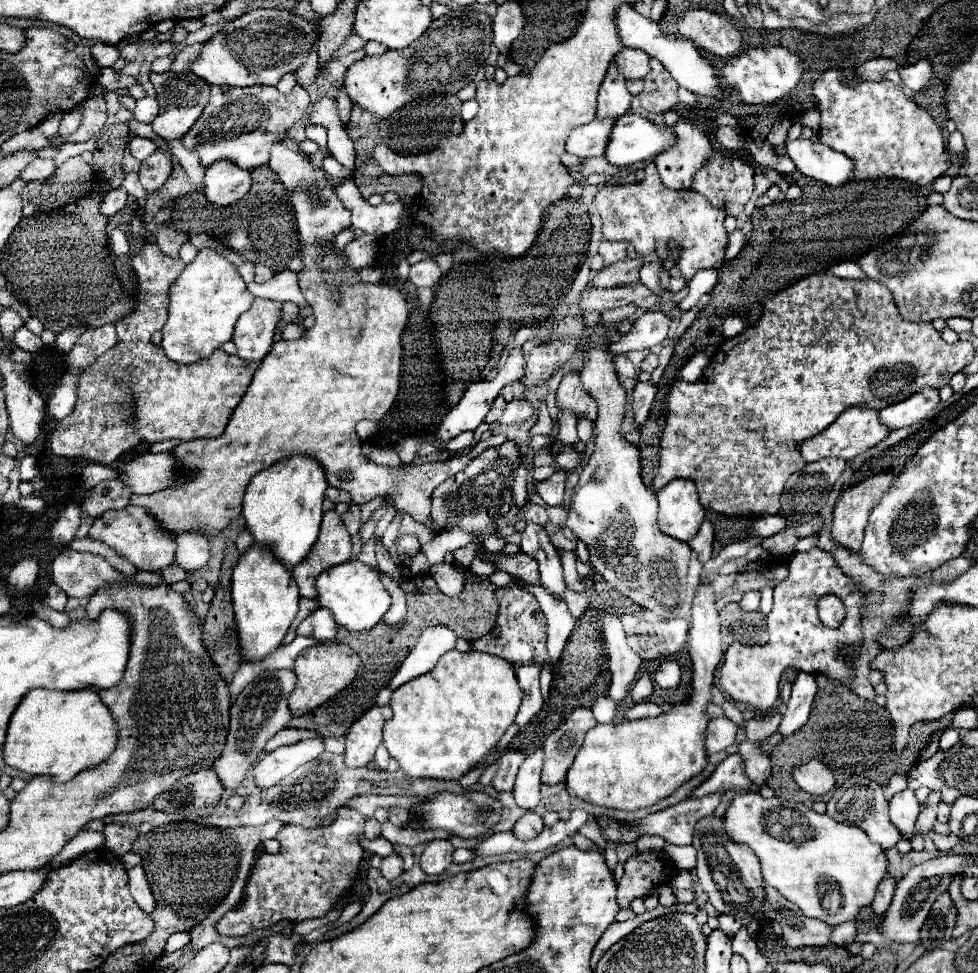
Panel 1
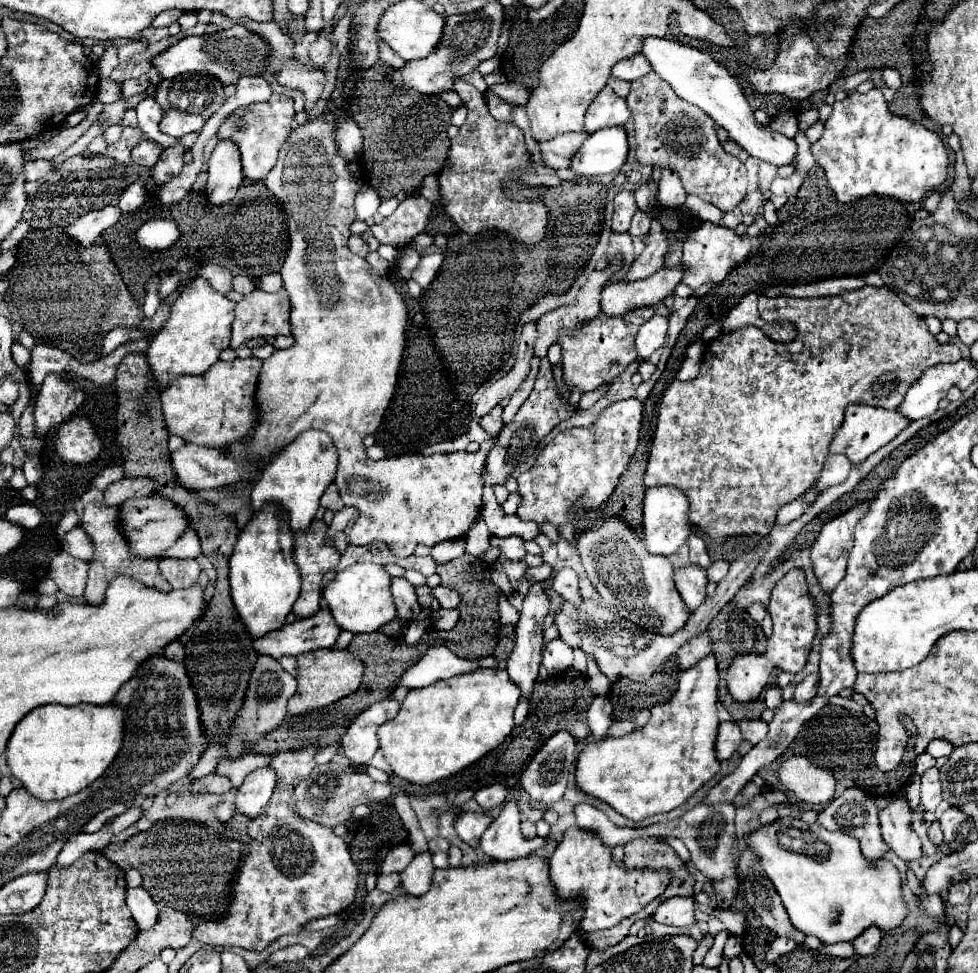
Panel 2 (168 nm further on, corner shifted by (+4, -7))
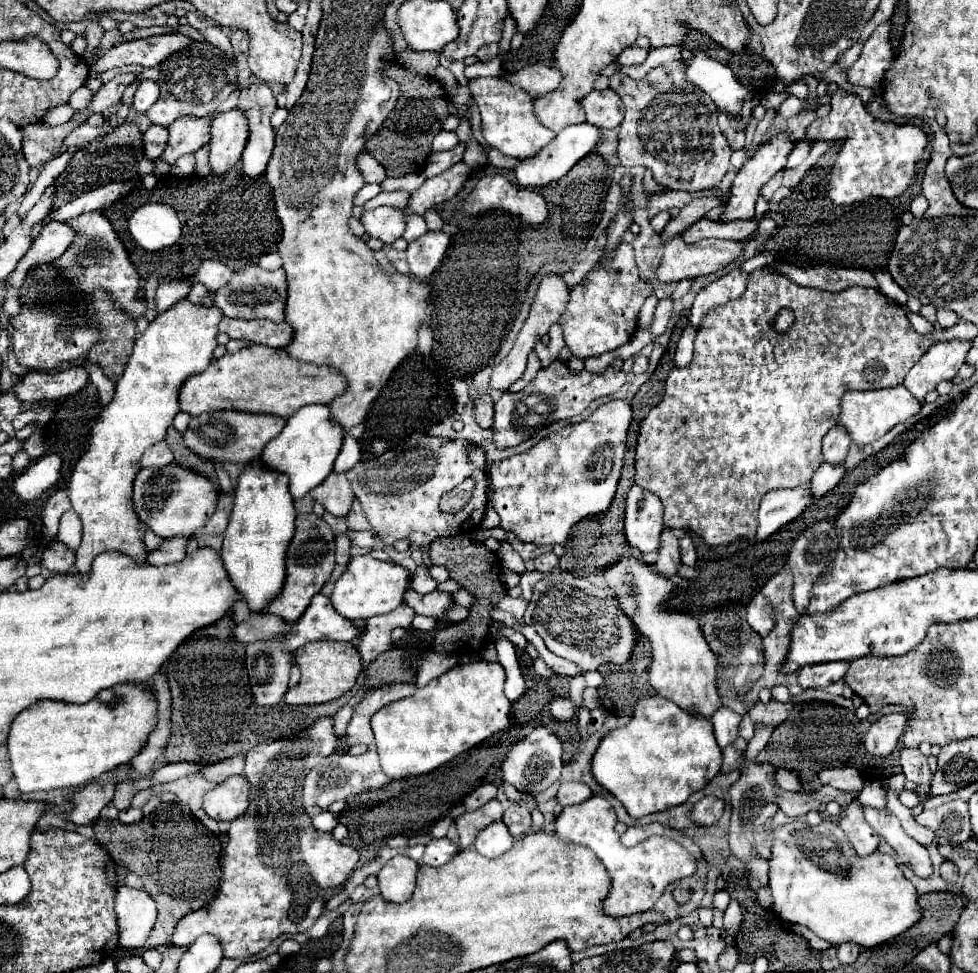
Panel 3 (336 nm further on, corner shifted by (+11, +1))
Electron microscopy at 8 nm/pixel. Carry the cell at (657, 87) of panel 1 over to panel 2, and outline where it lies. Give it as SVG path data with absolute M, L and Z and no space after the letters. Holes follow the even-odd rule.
M651 71L645 77L631 83L631 91L627 95L627 105L631 109L633 123L635 123L635 139L637 139L635 159L637 159L637 163L677 171L687 193L699 195L703 201L719 207L721 211L733 211L739 205L739 201L747 193L747 169L735 155L725 153L725 149L721 147L719 137L717 137L717 125L705 111L679 99L675 95L675 91L671 91L667 81L663 81L655 71Z

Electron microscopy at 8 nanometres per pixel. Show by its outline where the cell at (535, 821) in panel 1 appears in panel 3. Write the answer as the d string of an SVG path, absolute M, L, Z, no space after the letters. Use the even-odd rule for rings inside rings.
M514 803L510 809L506 809L502 819L516 839L524 837L530 831L530 809L522 803Z

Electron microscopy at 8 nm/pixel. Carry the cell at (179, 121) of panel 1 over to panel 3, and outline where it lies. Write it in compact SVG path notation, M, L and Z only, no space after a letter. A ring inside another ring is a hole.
M198 41L192 47L186 47L174 55L170 55L164 65L160 65L162 79L158 81L160 87L160 99L148 109L148 119L154 125L168 127L178 117L190 115L190 117L208 117L212 115L218 105L230 97L232 93L232 81L238 75L236 65L228 63L224 53L210 45L208 41Z

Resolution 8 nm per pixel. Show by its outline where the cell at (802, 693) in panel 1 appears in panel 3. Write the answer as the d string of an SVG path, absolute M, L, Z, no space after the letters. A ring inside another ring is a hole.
M816 663L812 667L802 667L798 671L798 685L802 689L816 689L826 687L848 671L848 663Z

